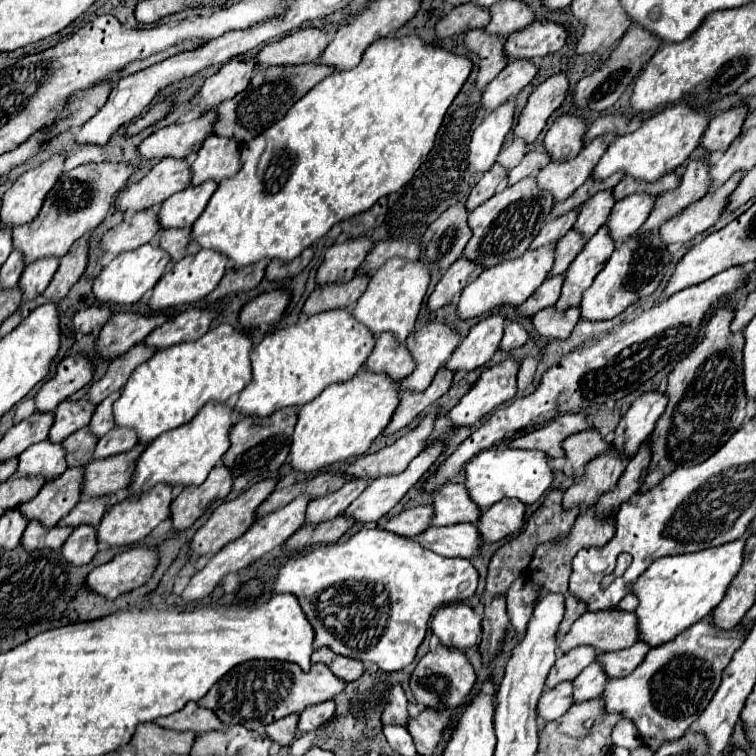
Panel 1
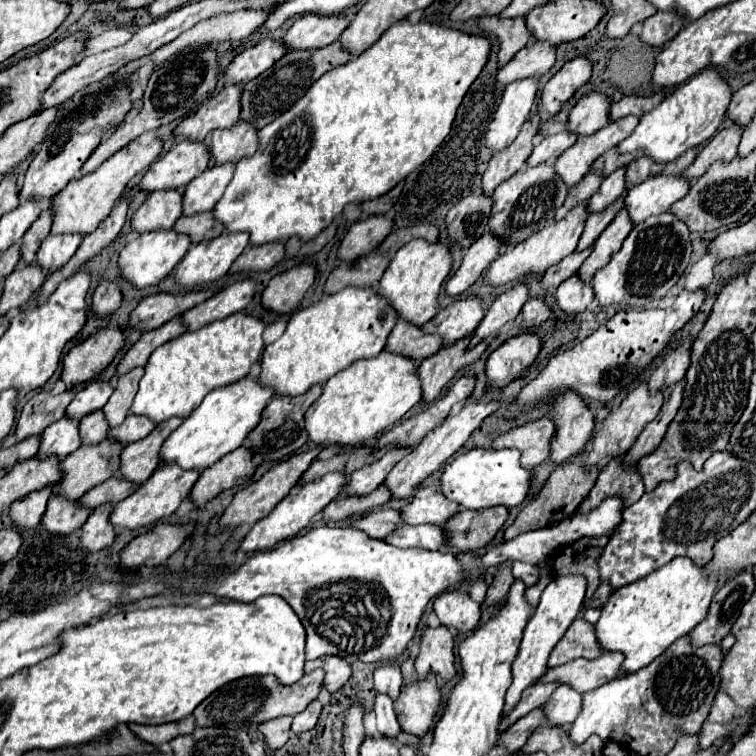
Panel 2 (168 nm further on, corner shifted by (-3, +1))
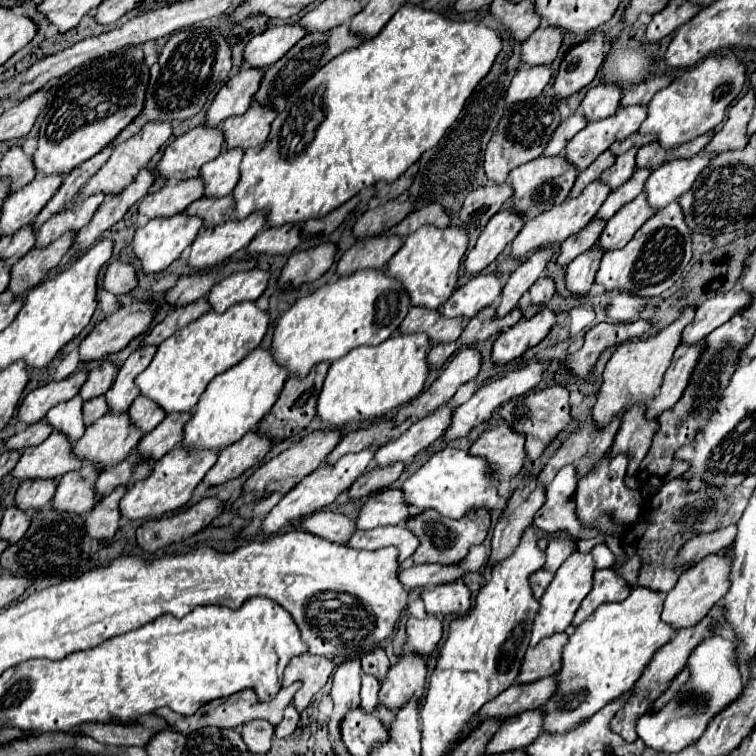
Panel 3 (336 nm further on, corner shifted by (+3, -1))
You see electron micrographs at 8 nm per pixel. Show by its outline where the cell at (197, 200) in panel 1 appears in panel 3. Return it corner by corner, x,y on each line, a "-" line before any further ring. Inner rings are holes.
224,149
216,159
208,161
200,175
206,181
204,195
208,197
224,197
232,193
240,179
240,161
244,157
242,149

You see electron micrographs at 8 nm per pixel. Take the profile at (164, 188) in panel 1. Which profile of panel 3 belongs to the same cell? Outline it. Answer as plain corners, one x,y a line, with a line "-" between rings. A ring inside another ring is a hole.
198,125
166,147
164,157
158,163
158,173
166,179
198,177
202,165
220,155
222,145
220,127

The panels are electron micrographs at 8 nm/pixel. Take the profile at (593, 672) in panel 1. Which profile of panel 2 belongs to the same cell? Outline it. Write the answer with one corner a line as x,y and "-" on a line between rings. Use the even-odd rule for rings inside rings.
560,685
554,695
544,705
548,723
552,725
570,725
580,715
582,695
576,689
568,689
568,685

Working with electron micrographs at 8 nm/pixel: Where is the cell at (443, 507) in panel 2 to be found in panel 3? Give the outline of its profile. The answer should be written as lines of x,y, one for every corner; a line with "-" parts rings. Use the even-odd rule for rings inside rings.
386,487
376,495
366,497
356,517
358,529
374,529
380,525
404,525
410,513
402,499
402,491

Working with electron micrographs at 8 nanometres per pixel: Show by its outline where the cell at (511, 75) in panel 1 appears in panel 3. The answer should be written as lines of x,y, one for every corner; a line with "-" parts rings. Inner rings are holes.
538,27
522,43
522,61
526,65
550,65
562,45
564,31
560,27

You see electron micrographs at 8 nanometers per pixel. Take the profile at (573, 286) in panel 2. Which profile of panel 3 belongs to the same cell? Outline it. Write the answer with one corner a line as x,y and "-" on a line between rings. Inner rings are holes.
594,245
590,251
578,255
578,259
574,259
568,265
566,285
572,293
586,295
590,291
590,285
594,283
594,277
596,277
596,271
600,267
602,255
604,255
604,251
598,245

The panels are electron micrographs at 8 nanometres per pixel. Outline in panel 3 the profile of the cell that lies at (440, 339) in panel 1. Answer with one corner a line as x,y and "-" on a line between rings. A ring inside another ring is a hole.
478,273
440,307
446,317
472,319
482,307
494,303
506,285
502,273

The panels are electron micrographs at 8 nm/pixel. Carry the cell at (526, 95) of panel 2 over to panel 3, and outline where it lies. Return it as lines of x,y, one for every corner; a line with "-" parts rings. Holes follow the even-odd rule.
522,65
510,83
506,101
520,103
524,99
538,97
542,93
542,89
548,85
550,77
552,77
552,71
548,65
536,65
536,67

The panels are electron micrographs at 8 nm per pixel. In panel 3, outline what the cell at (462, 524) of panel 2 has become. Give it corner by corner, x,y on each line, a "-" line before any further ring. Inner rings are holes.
486,509
470,511
466,519
450,519
440,515
438,511
422,511
418,515
412,515
406,521
406,529
410,529
418,537
420,545
410,559
414,563
438,563
438,565
460,563
472,545
478,545
486,539
488,527
490,527
490,513

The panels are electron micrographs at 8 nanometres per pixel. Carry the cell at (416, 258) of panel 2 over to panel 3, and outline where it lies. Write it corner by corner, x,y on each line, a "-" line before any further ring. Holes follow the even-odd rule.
424,225
418,231
410,233
400,247
400,251
388,261
388,275
398,279
410,299
412,305
424,305
428,309
438,309
456,289
458,283
458,271
462,257
468,249
468,235
466,229
460,227
434,227

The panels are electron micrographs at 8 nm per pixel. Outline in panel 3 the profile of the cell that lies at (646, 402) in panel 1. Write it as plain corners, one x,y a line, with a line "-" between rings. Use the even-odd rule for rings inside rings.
730,289
720,293
696,309
694,321
684,329
682,343
698,343
716,327
726,323
732,315
750,307
750,293
742,289

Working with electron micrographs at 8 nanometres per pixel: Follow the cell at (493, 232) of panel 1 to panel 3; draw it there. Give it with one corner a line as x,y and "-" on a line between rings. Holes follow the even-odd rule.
562,153
554,157
538,157
526,165
520,165
518,169
510,173
510,185
514,189
514,199
508,201
506,207
514,207
516,211
524,215
526,221
530,221
538,213
548,211
552,205
562,203
570,193
576,181
576,175
578,175
578,169
572,163
566,163
566,157

